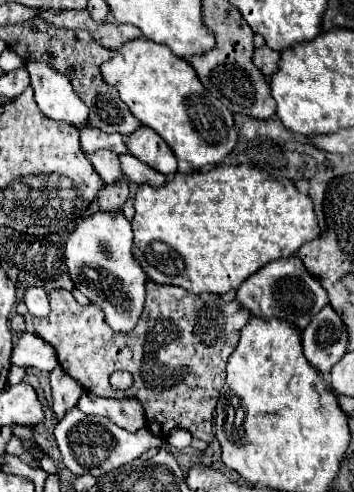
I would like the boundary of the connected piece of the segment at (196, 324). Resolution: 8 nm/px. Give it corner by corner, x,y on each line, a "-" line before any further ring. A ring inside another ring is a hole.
147,282
147,298
143,314
131,334
119,334
111,330
105,322
103,310
99,306
89,304
81,306
67,290
53,290
49,294
51,314
47,318
35,318
33,326
37,336
49,342
55,352
61,368
71,374
87,392
107,398
137,398
143,404
147,416
147,428
165,438
173,428
185,428
193,434
193,438
211,442
213,440
213,410
219,400
221,386
225,382
225,366
239,342
241,328
249,322
251,314
239,306
239,302
225,302
217,294
191,294
179,286
161,286
155,282
-
117,370
127,370
133,374
133,384
127,390
115,390
109,384
109,376

